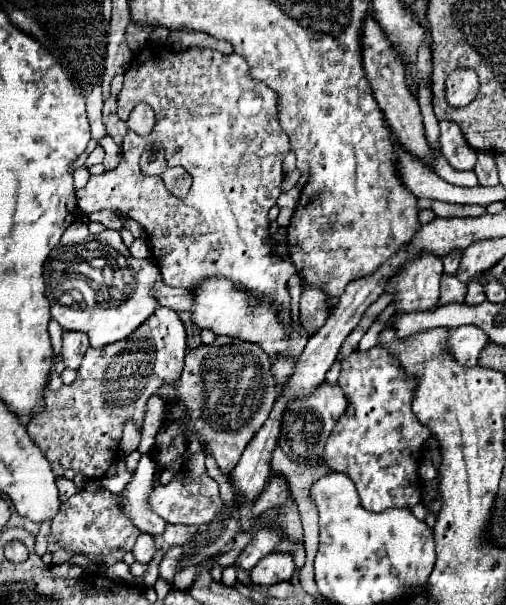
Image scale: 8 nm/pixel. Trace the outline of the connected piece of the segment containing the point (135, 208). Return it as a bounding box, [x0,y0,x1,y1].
[76,44,296,320]

